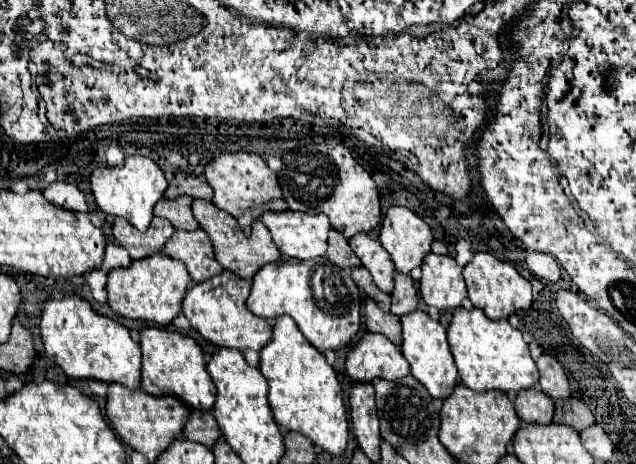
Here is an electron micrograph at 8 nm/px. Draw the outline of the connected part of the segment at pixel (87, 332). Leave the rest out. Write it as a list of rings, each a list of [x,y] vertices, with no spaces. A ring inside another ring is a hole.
[[[69,295],[61,301],[45,301],[41,315],[41,339],[45,343],[47,357],[55,361],[67,377],[121,383],[129,389],[139,389],[141,347],[131,339],[127,327],[95,313],[87,301],[75,295]]]

